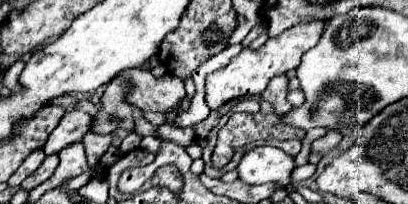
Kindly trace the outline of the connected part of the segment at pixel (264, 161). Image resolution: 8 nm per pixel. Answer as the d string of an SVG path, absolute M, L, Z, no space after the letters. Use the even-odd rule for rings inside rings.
M255 146L247 150L237 166L239 180L245 184L267 184L277 182L289 186L293 172L293 156L285 154L275 146Z

